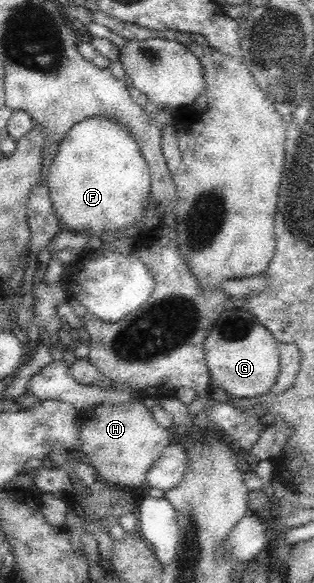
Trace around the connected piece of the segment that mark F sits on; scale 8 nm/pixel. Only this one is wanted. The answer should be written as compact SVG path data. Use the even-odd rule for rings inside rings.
M105 116L87 118L71 128L69 134L63 138L46 176L49 199L53 203L61 228L77 234L99 236L104 240L106 234L114 232L121 234L125 230L129 231L129 228L135 228L133 224L141 223L142 214L147 208L147 200L151 197L151 183L147 161L131 131Z

